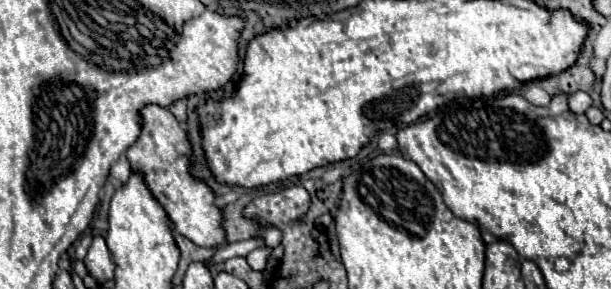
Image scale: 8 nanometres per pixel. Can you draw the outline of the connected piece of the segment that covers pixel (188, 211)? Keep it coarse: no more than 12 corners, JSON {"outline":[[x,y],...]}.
{"outline":[[160,105],[126,151],[172,231],[220,247],[222,209],[190,173],[190,141]]}

